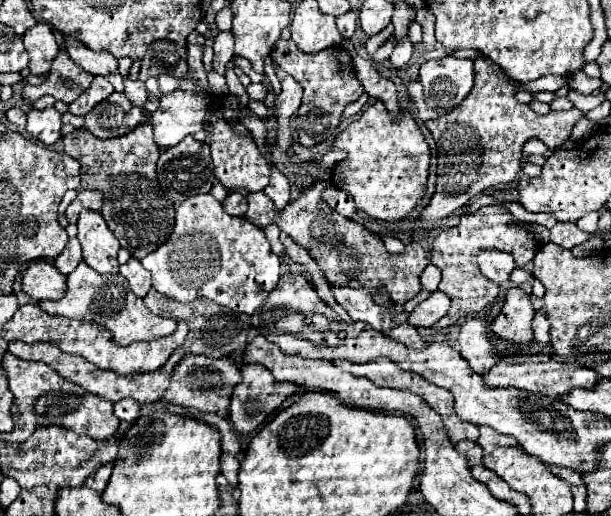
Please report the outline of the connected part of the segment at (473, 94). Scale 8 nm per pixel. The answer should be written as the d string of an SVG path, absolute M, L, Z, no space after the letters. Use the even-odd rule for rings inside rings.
M478 56L474 60L474 86L470 90L470 96L454 110L450 110L446 116L438 116L436 120L426 122L426 128L436 140L438 146L438 180L436 180L436 194L432 196L430 206L424 210L420 222L430 224L436 222L438 218L450 216L454 210L466 206L474 196L478 196L482 190L498 184L508 184L518 180L520 172L520 158L522 158L522 146L530 140L536 138L544 142L550 150L562 146L570 138L570 130L576 124L576 120L582 116L578 108L566 110L566 112L550 112L548 116L538 116L528 104L520 104L516 100L518 88L512 84L512 80L492 62L488 62L484 56Z

